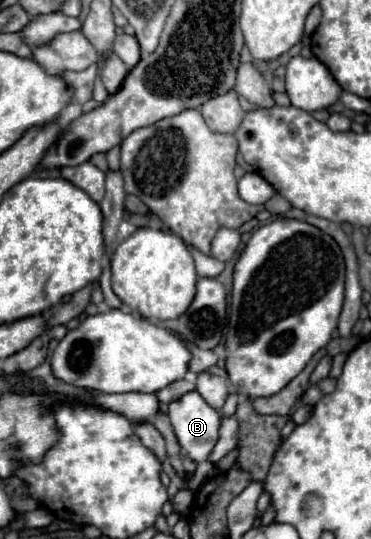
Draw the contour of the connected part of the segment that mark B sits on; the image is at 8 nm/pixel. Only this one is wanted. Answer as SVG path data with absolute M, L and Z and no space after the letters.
M196 390L184 394L180 400L172 402L170 406L170 422L172 422L172 428L174 428L174 434L182 446L182 450L192 458L196 460L197 468L192 475L192 478L186 481L186 488L196 492L208 479L216 475L215 466L208 460L208 454L212 452L216 440L218 440L218 428L220 428L220 414L218 410L210 408L202 396L198 396Z

